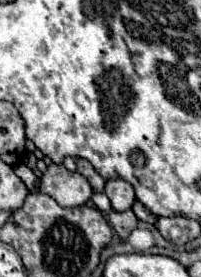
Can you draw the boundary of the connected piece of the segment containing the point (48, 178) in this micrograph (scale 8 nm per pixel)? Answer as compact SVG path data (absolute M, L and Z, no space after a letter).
M50 163L46 173L42 175L40 191L56 199L62 207L84 205L94 193L90 183L80 173L72 173L64 165L56 163Z

